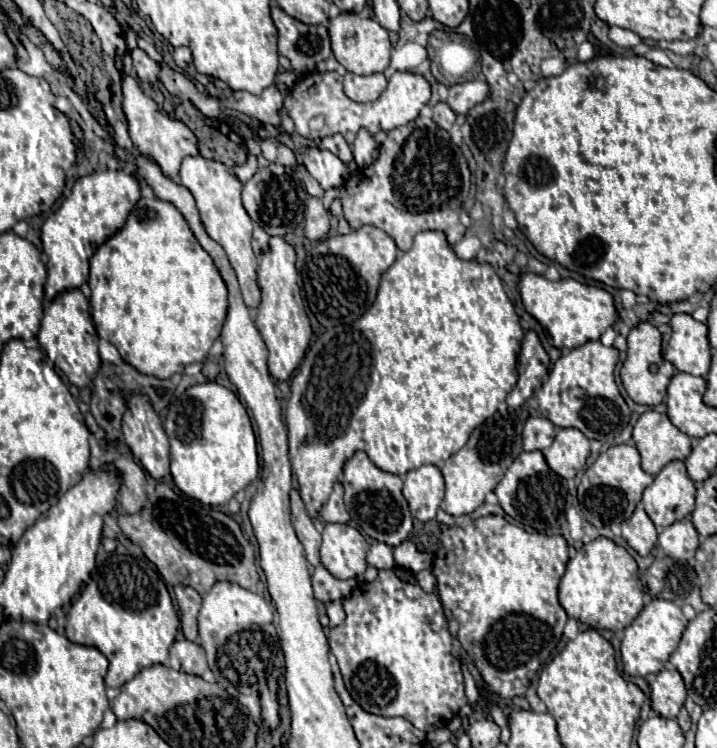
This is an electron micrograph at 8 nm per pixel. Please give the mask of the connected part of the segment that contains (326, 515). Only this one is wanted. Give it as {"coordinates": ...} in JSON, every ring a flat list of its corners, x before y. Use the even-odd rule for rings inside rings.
{"coordinates":[[340,482,334,484,334,490,330,494,330,498,326,500,326,504,320,508,318,516,324,520,324,522,340,522,340,524,346,524,350,520,346,508,344,508,344,500,342,500,342,494,344,494,344,488]]}

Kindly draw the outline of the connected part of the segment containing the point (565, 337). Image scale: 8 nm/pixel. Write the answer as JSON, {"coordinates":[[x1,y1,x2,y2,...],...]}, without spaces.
{"coordinates":[[524,274,520,278,520,294,526,310,550,332,552,344,556,348,578,348,590,340,598,340,606,328,610,328,616,320,614,298,610,292,598,286,580,284,574,278,564,278,558,282,546,280,538,274]]}

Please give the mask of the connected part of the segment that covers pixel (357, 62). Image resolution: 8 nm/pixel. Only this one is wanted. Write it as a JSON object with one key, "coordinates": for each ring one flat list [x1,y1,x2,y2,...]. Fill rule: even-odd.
{"coordinates":[[342,12,340,16,336,16,334,20,330,20,328,26,330,32,330,42,332,42,332,52,334,58,348,70,354,74,362,74,362,76,370,76,376,72,384,72,390,64,390,50,392,50,392,42,388,36,388,30,382,28,376,20,372,18,360,18,358,14,348,14]]}

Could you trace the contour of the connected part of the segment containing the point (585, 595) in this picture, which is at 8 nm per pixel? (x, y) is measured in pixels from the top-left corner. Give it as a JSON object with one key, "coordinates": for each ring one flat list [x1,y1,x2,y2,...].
{"coordinates":[[596,538,582,548,582,558,574,556,566,574,560,580,560,604,566,614,588,624,590,628,624,630,638,616,644,604,644,592,638,578,638,564,626,552,626,548,614,544,608,538]]}

